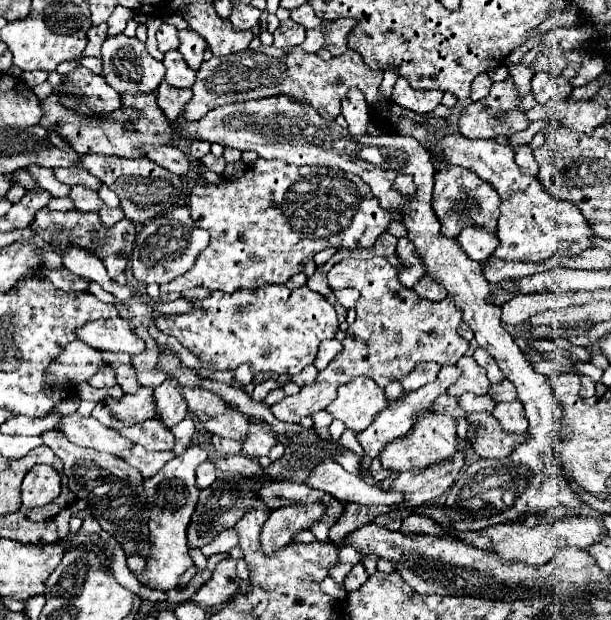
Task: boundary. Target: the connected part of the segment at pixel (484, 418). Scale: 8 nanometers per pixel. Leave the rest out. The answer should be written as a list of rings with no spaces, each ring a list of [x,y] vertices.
[[[472,413],[472,415],[466,415],[466,419],[470,423],[480,425],[480,429],[472,441],[472,447],[484,459],[508,457],[518,445],[522,445],[528,439],[528,433],[524,433],[524,435],[506,433],[500,427],[500,423],[492,417],[492,413]]]

